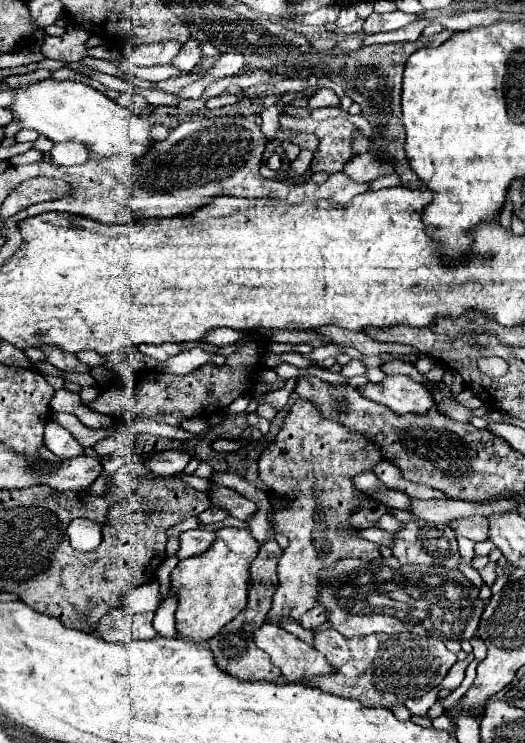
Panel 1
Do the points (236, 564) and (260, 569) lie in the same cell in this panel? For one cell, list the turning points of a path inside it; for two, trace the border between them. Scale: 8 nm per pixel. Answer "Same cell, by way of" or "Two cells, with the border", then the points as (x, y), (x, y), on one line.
Two cells, with the border (233, 619), (241, 613), (241, 610), (247, 607), (248, 591), (250, 588), (250, 567), (253, 560), (257, 558), (257, 554), (260, 553), (260, 545)

